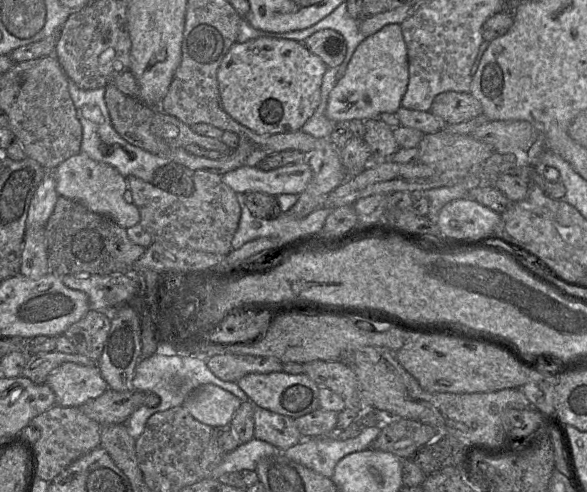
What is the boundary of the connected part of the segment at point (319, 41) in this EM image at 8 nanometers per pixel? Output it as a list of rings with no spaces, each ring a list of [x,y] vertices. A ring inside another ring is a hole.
[[[333,29],[317,31],[303,43],[311,53],[320,57],[329,68],[338,67],[346,55],[345,39]]]

